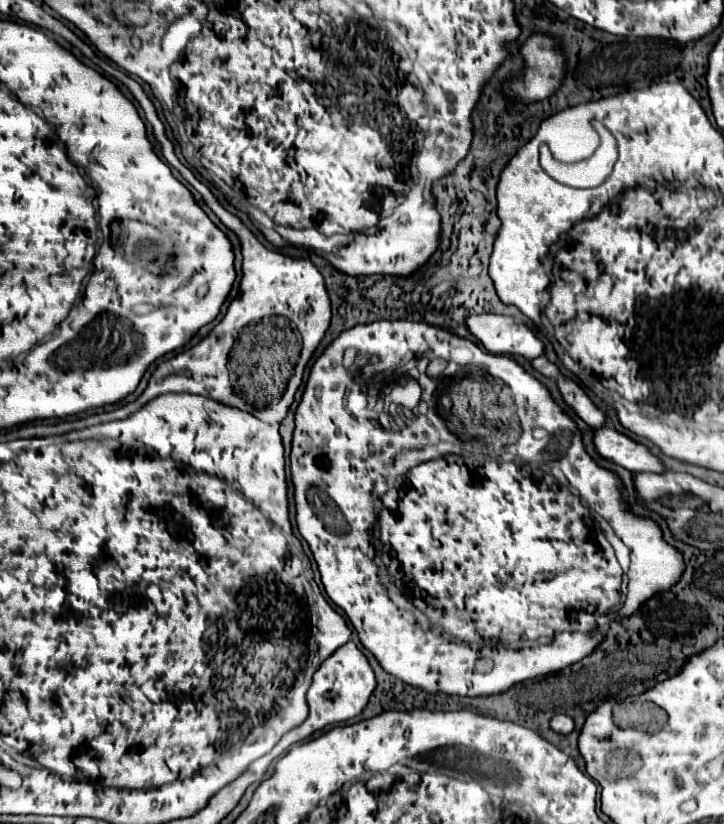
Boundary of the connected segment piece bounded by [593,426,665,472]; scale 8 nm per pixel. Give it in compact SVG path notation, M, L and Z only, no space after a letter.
M603 426L593 430L593 446L595 452L617 464L627 468L629 472L663 472L663 464L657 456L653 456L643 444L637 444L629 436Z

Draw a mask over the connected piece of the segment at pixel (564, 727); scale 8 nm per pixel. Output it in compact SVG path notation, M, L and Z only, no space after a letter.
M555 714L551 720L549 720L549 728L559 732L559 734L569 734L573 730L573 720L565 714Z

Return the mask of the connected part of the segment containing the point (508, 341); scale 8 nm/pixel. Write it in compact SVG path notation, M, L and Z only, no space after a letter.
M475 314L463 322L487 352L523 356L527 360L543 354L543 342L523 322L515 322L511 316Z

